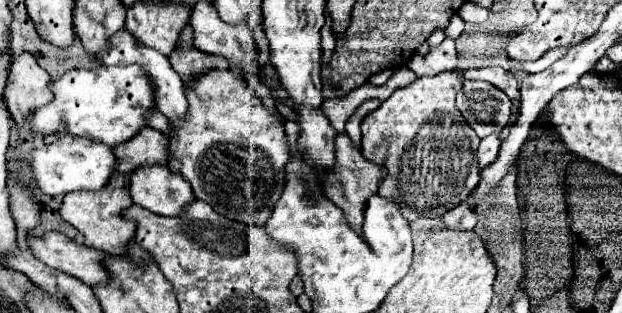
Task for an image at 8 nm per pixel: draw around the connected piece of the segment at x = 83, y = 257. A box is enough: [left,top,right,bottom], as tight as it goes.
[27,231,109,287]

